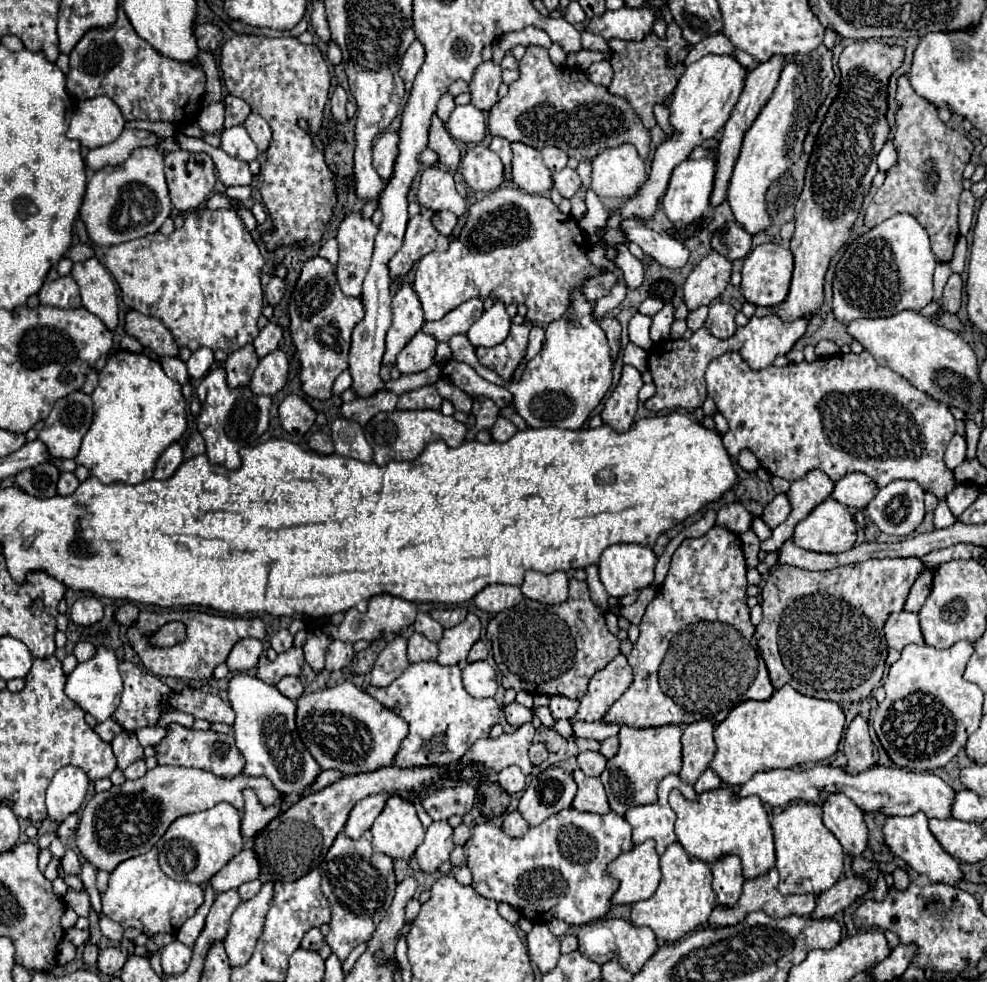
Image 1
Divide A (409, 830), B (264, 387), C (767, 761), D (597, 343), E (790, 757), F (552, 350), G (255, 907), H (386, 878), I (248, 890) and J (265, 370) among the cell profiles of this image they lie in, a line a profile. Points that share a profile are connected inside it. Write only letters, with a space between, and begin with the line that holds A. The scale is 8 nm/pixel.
A
B J
C E
D F
G
H
I

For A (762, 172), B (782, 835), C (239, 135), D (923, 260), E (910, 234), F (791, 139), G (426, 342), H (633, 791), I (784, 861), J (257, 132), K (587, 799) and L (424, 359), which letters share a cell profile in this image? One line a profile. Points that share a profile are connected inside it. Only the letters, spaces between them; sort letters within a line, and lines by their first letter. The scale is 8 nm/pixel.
A F
B I
C
D E
G L
H
J
K

